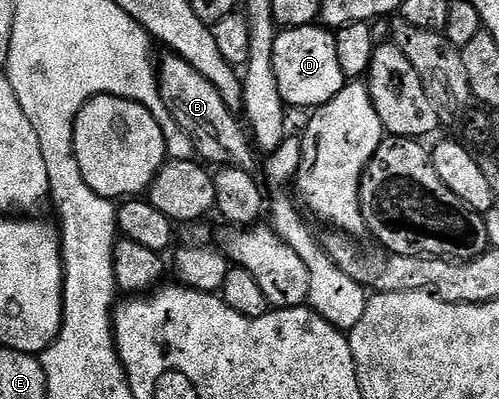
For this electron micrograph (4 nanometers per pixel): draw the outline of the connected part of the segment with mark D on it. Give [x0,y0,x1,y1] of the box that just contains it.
[273,25,345,109]

